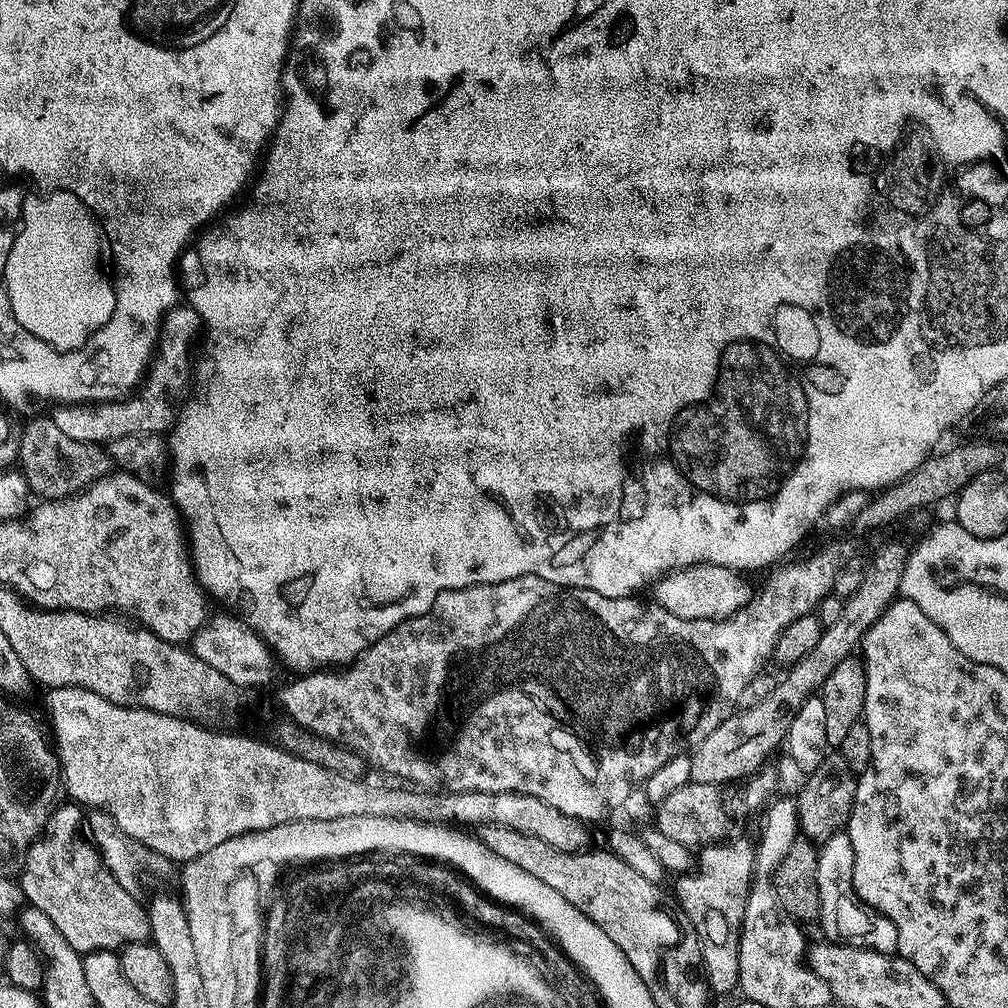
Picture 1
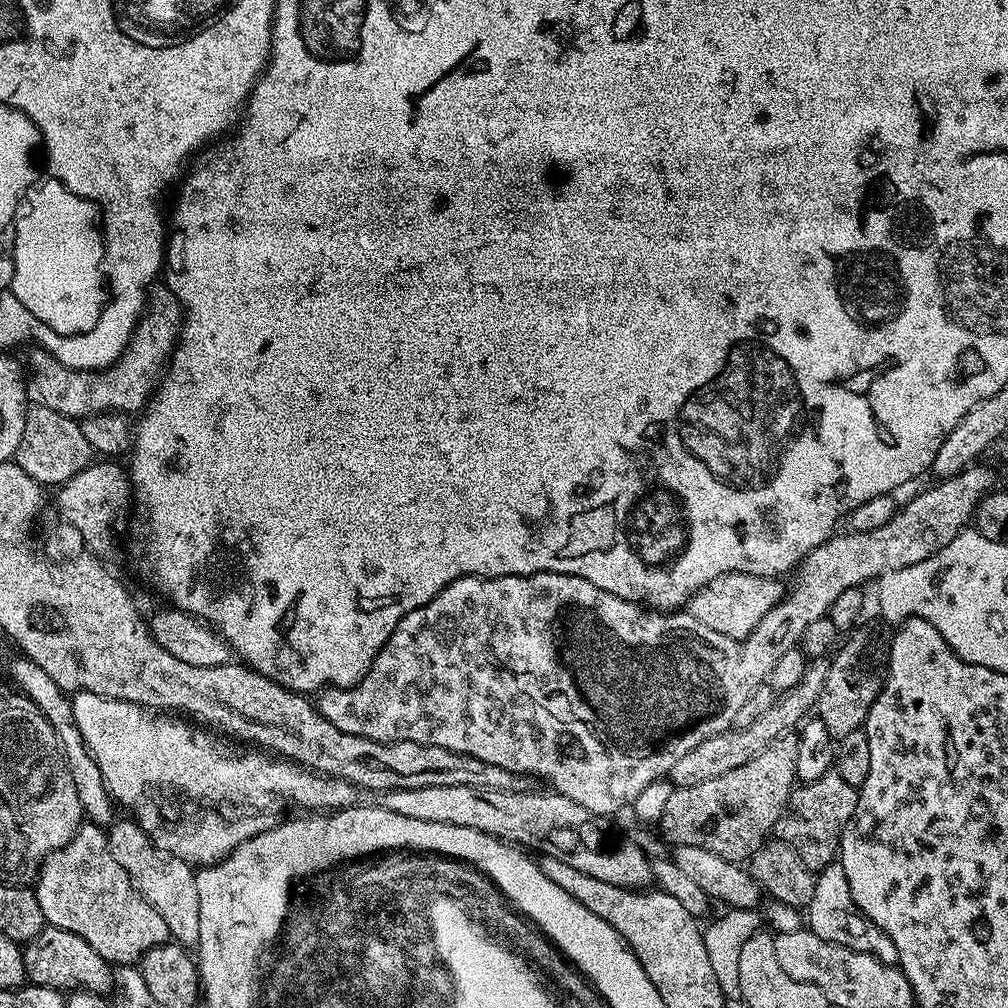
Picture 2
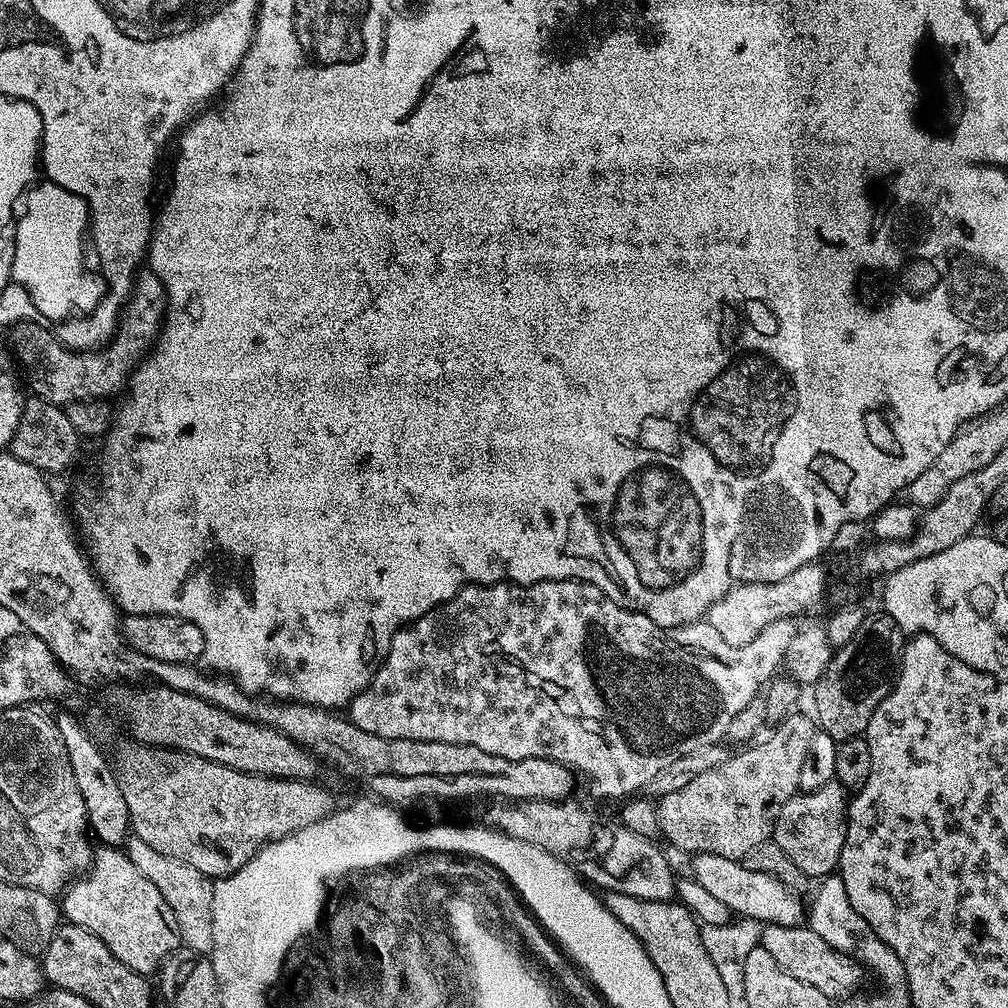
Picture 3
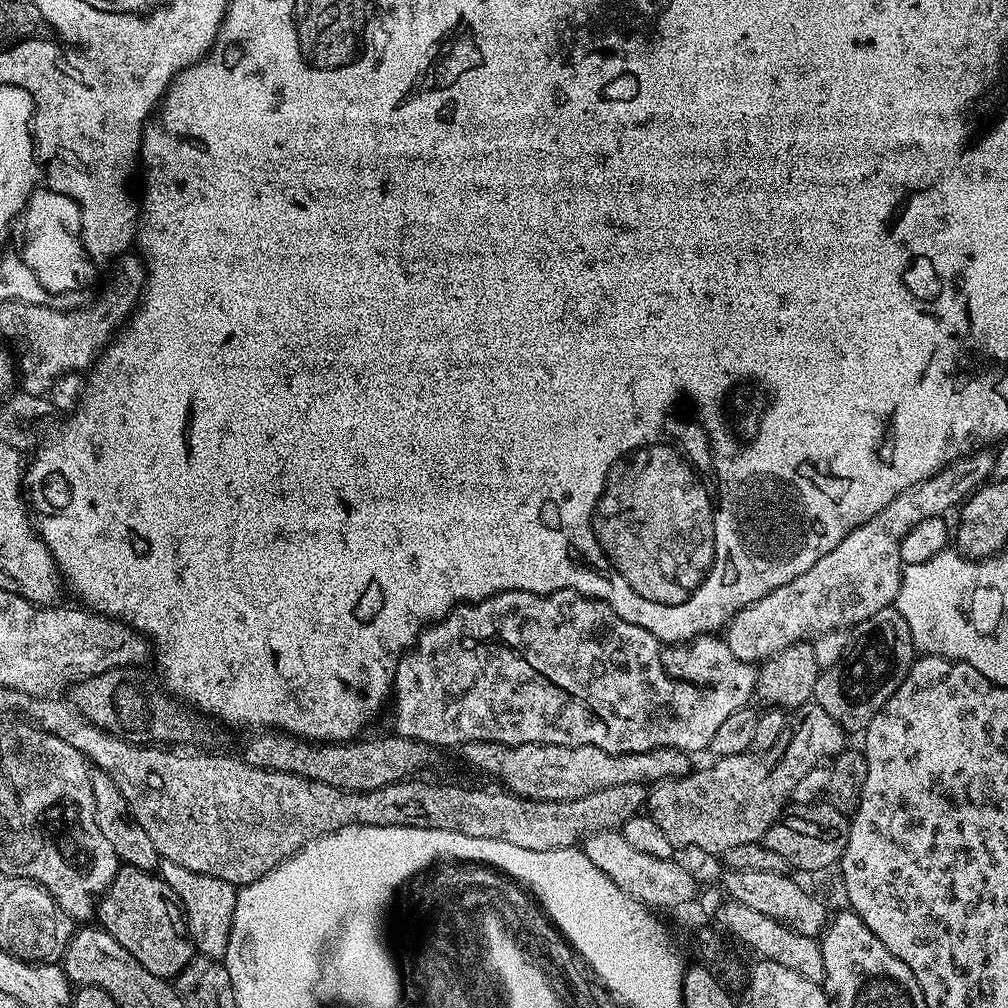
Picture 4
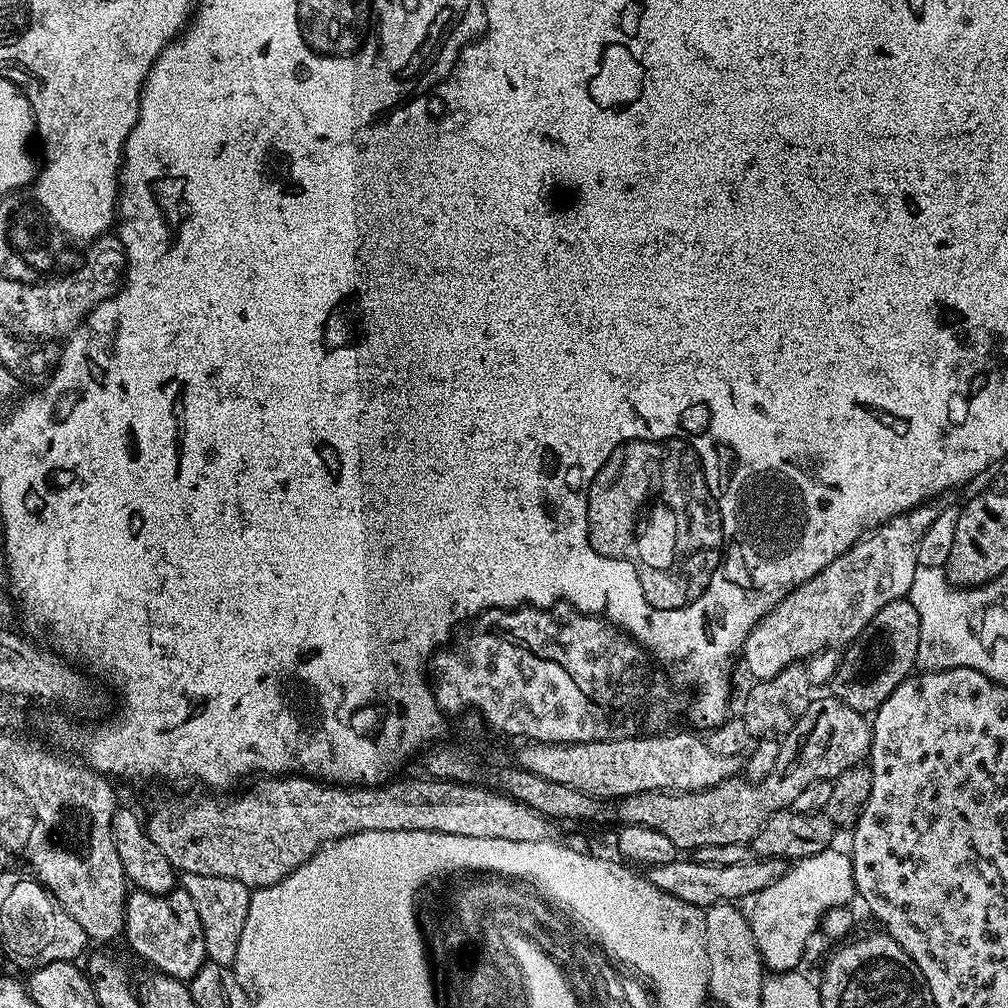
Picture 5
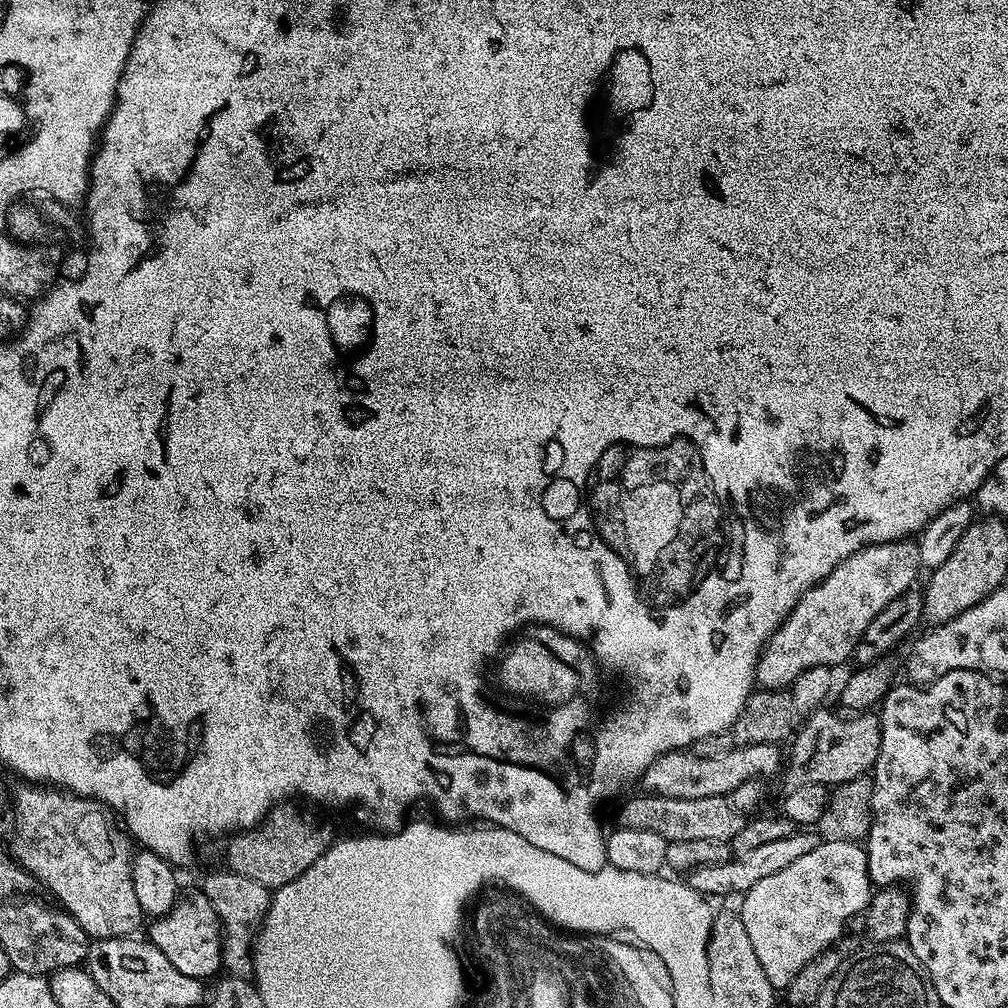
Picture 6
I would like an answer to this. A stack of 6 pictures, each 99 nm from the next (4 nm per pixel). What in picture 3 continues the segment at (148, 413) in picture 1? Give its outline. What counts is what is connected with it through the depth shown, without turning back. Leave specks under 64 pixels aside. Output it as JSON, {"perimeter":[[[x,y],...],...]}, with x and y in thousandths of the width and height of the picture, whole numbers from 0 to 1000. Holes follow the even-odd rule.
{"perimeter":[[[139,268],[136,269],[130,291],[123,305],[119,308],[117,324],[111,336],[98,347],[72,347],[66,345],[51,324],[46,325],[48,323],[43,320],[32,320],[28,317],[11,322],[10,345],[18,358],[19,364],[21,366],[24,364],[28,368],[28,381],[32,384],[33,394],[61,403],[73,400],[75,397],[110,395],[109,393],[113,392],[118,385],[120,388],[126,382],[133,366],[151,348],[155,335],[159,332],[166,305],[167,297],[157,272],[153,272],[149,268]]]}

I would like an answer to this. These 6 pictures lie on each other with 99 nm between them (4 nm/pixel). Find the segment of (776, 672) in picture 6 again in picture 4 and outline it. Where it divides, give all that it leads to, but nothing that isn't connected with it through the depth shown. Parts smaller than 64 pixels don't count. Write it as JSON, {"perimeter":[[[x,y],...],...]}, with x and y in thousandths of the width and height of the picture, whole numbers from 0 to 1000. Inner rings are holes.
{"perimeter":[[[969,446],[962,452],[952,452],[947,458],[940,460],[933,468],[928,468],[923,474],[895,486],[895,490],[891,490],[891,494],[887,494],[883,502],[867,510],[863,518],[839,530],[839,534],[835,534],[835,538],[831,538],[831,542],[827,542],[823,550],[812,554],[812,558],[808,558],[808,562],[804,562],[800,569],[792,569],[792,573],[780,577],[780,581],[772,581],[772,585],[764,585],[760,593],[752,593],[752,597],[745,598],[744,601],[730,607],[723,615],[718,627],[718,636],[724,641],[728,653],[741,659],[757,657],[768,649],[780,645],[780,641],[790,639],[794,635],[805,637],[823,625],[848,624],[851,619],[871,609],[876,603],[886,602],[898,565],[898,561],[893,556],[893,539],[913,518],[928,512],[936,513],[944,503],[947,505],[955,501],[965,488],[981,479],[985,475],[984,467],[987,457],[988,450],[984,446]]]}

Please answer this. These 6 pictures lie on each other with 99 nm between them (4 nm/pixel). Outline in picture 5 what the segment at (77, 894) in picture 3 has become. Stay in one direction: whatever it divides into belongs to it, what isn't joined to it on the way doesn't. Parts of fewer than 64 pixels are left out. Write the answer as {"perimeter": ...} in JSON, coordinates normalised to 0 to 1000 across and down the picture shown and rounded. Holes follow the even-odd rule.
{"perimeter":[[[178,879],[164,889],[128,884],[127,894],[123,896],[121,929],[145,955],[155,959],[152,961],[156,965],[172,968],[174,972],[190,973],[192,966],[196,966],[206,952],[200,911],[196,911],[196,903],[192,903],[192,891]]]}

